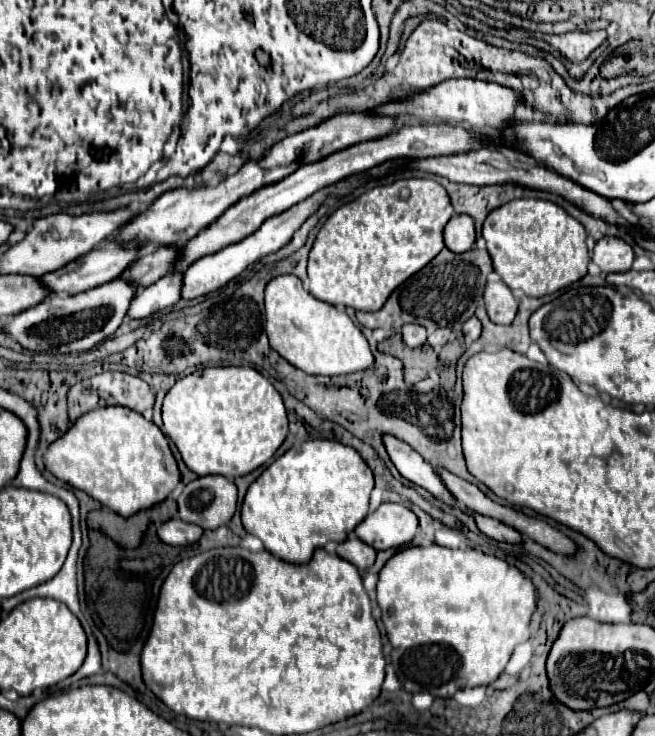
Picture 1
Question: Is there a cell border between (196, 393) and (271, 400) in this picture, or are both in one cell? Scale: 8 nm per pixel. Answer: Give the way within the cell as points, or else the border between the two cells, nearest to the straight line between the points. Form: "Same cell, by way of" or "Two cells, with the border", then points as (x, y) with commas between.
Same cell, by way of (204, 409), (243, 413)

